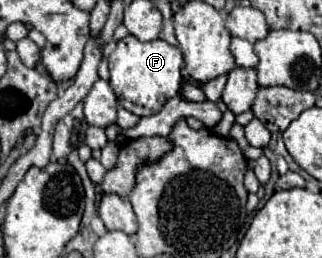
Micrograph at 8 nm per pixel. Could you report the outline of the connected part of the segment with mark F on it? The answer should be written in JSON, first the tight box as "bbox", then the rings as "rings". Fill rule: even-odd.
{"bbox":[108,34,182,116],"rings":[[[128,34],[126,38],[118,40],[116,48],[110,52],[108,68],[110,86],[114,88],[118,104],[136,116],[152,116],[160,112],[160,108],[180,92],[182,52],[164,40],[140,42]]]}

